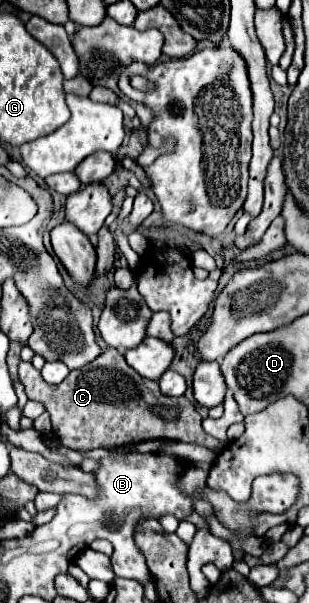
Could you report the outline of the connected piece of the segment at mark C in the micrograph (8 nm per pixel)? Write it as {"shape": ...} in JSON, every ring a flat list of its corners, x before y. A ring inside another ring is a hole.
{"shape":[[106,349,92,363,78,371,70,371,60,385,48,385,34,365,20,363,18,377,32,401,40,401,52,417,54,433,68,449,120,447,148,439,172,439,198,443,208,449,222,451,224,441,204,433,202,417,186,397,168,397,156,381,140,377,116,349]]}

